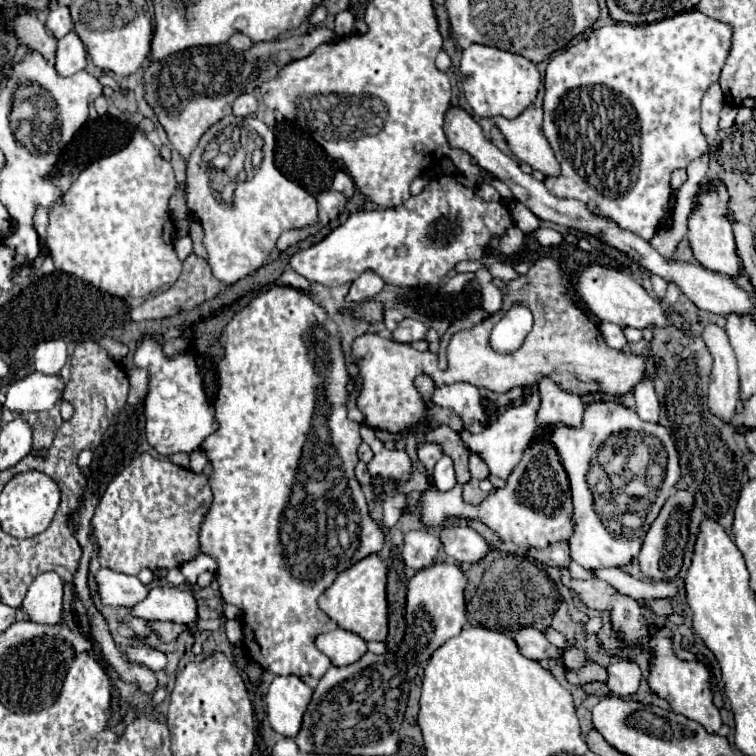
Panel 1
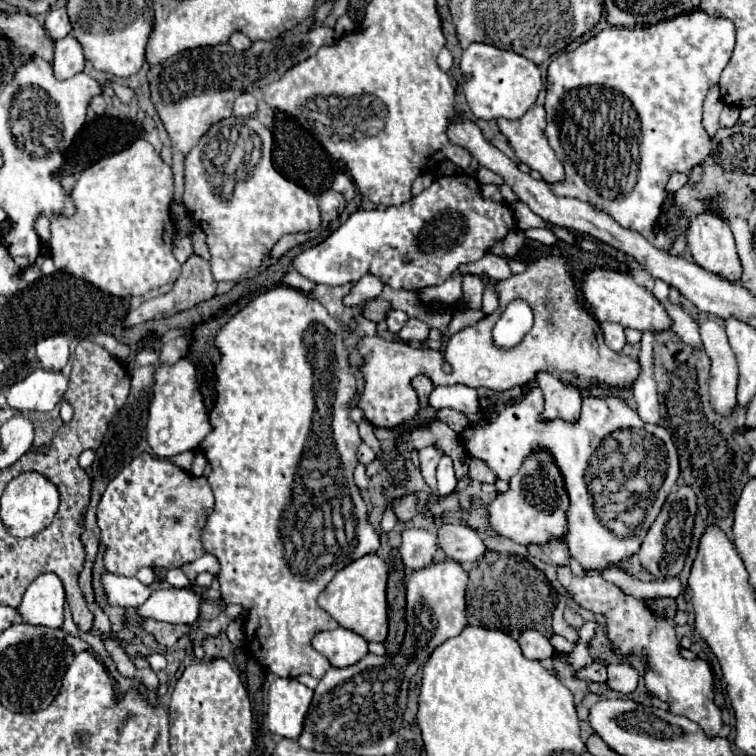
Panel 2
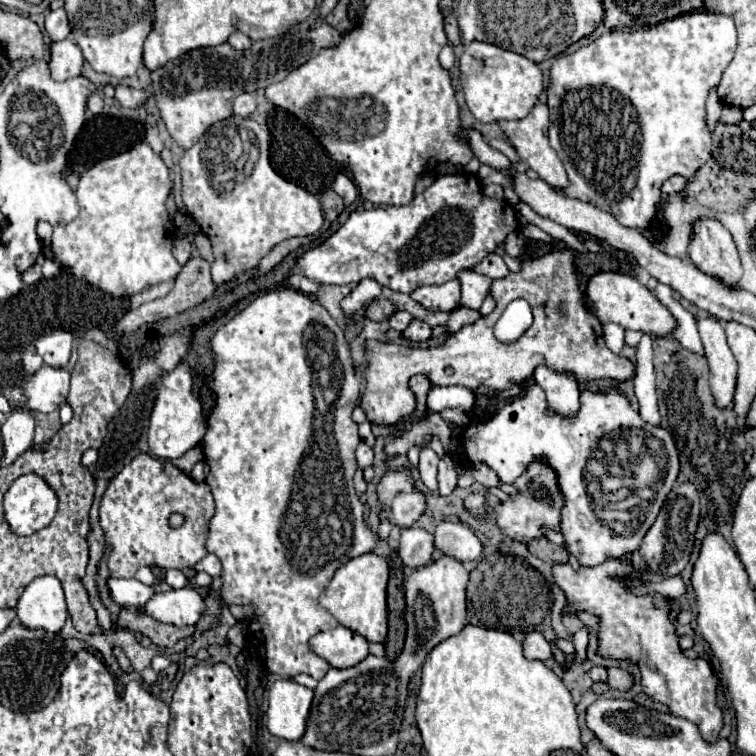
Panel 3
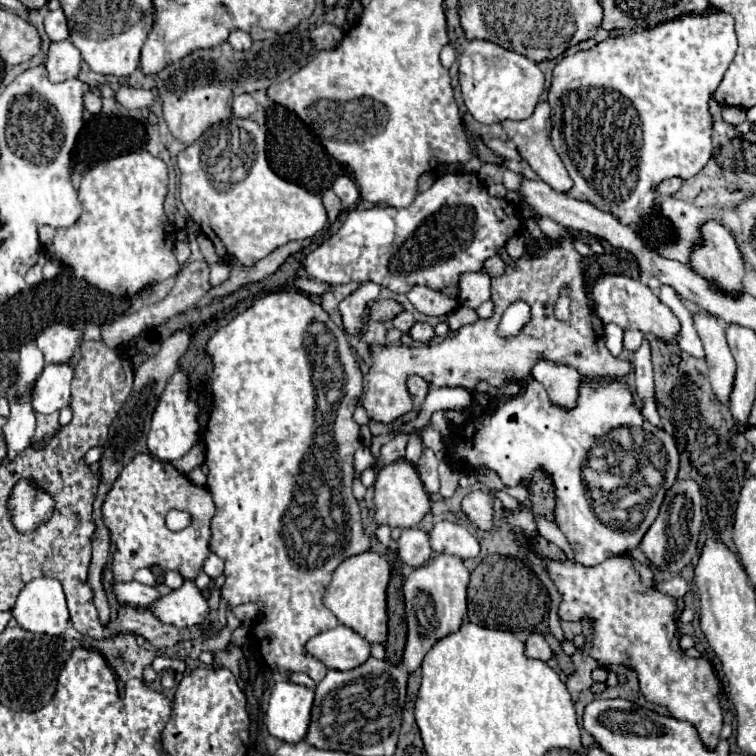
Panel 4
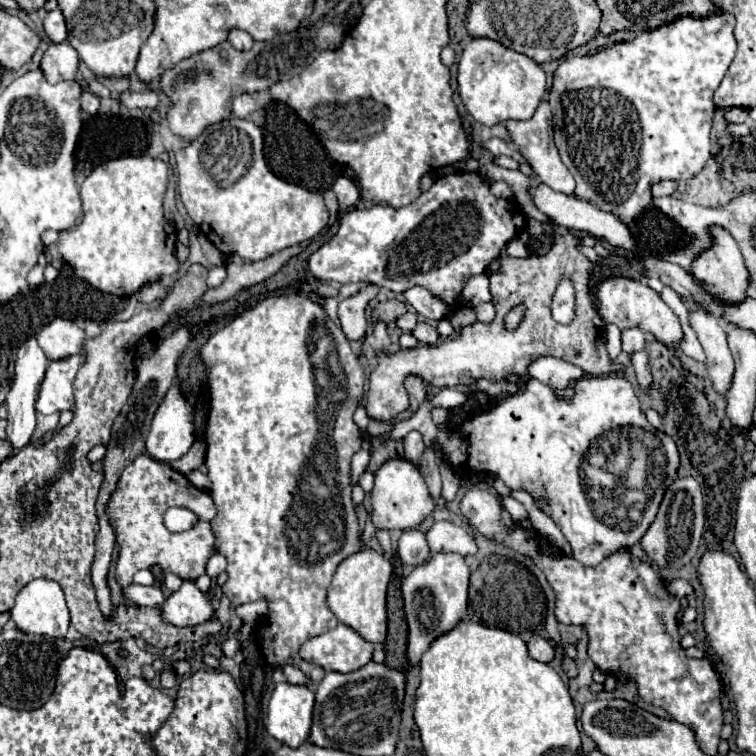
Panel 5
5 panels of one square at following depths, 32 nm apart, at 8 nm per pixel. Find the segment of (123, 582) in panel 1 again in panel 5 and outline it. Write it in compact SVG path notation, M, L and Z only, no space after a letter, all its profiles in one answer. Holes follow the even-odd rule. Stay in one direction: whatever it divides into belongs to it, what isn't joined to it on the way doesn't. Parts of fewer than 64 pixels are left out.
M130 584L128 588L124 588L124 594L138 606L150 606L150 608L158 608L160 604L164 604L164 594L158 586L138 586L138 584Z

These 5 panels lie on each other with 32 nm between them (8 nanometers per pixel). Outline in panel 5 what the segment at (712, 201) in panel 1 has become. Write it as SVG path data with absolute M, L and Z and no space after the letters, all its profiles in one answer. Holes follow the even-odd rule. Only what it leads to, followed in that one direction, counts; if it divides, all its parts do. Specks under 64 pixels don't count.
M710 228L712 232L712 240L714 246L700 254L698 260L692 264L692 274L696 276L696 280L704 280L704 284L708 284L708 292L716 292L716 296L720 296L720 300L732 300L732 304L736 304L736 300L744 300L744 296L748 296L748 270L744 266L744 258L736 246L736 242L732 240L732 236L722 230L722 228Z

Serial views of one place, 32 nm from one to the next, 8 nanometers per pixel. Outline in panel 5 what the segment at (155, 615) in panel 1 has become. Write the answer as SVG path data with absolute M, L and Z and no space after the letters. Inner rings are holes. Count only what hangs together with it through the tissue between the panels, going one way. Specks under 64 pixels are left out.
M186 580L178 592L170 594L162 606L162 618L174 626L196 626L214 618L214 608L194 582Z

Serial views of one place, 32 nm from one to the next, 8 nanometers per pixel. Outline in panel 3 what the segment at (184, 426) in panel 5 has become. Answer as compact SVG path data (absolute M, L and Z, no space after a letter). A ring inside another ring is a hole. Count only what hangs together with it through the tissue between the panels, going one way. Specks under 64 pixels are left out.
M178 364L174 372L162 378L162 388L156 396L156 404L150 416L148 430L148 446L150 452L162 460L174 460L194 448L206 432L206 424L202 420L202 406L192 396L192 372L186 364Z

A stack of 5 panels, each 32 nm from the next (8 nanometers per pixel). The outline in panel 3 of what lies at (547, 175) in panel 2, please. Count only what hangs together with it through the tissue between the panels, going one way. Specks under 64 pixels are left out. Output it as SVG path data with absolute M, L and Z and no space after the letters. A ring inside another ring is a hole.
M536 104L534 110L526 118L522 118L522 120L502 120L500 128L508 136L508 140L514 144L520 160L526 162L546 184L550 184L556 190L568 188L570 180L568 180L568 174L564 170L564 164L556 156L554 148L548 142L548 104Z

